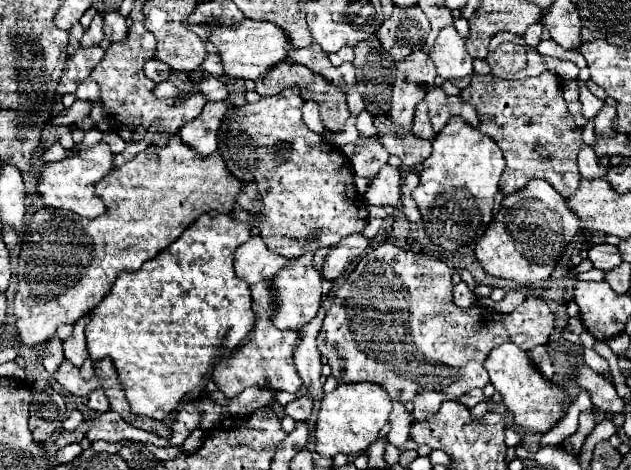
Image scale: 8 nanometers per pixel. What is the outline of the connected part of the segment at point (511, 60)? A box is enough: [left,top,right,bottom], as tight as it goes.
[488,33,580,81]

